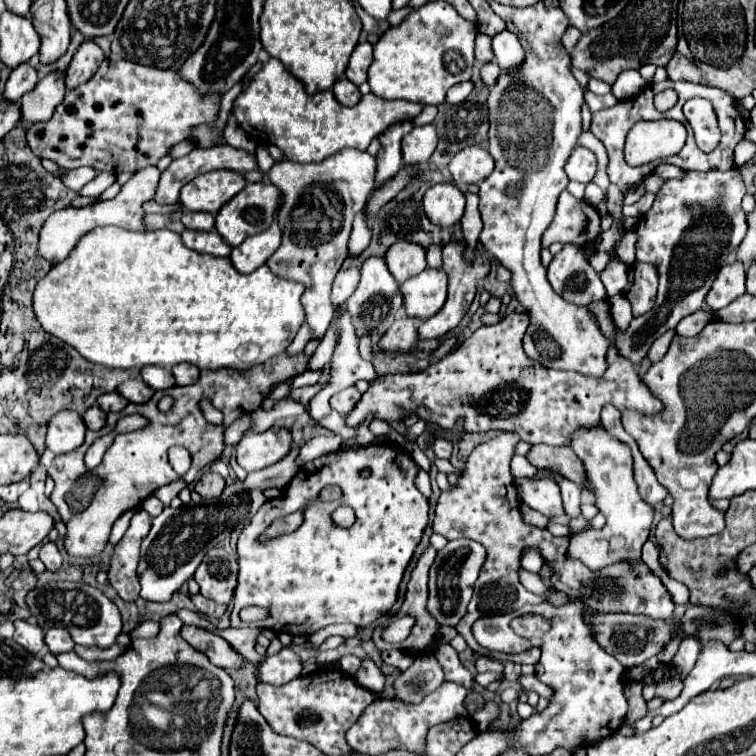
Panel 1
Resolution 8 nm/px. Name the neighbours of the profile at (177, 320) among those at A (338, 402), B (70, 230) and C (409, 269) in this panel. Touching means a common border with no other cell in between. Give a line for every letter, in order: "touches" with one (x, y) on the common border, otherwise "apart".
A: apart
B: touches (91, 231)
C: apart

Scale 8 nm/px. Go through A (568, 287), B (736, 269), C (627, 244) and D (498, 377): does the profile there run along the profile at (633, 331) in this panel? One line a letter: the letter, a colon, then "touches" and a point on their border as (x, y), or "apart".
A: apart
B: touches (714, 279)
C: touches (635, 247)
D: touches (618, 350)

